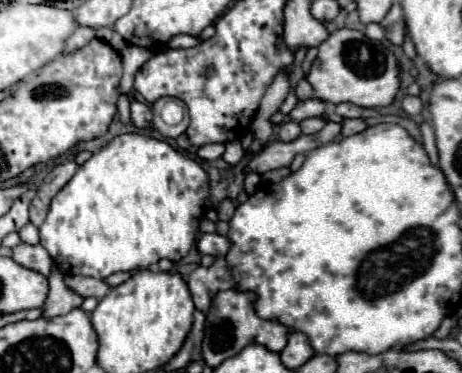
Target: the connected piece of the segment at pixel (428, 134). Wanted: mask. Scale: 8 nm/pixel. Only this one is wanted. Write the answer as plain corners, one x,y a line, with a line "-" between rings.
426,122
420,126
420,130
422,130
422,146
424,146
430,162
436,166
436,162
438,162
438,150
436,150
436,140
434,140
434,130

